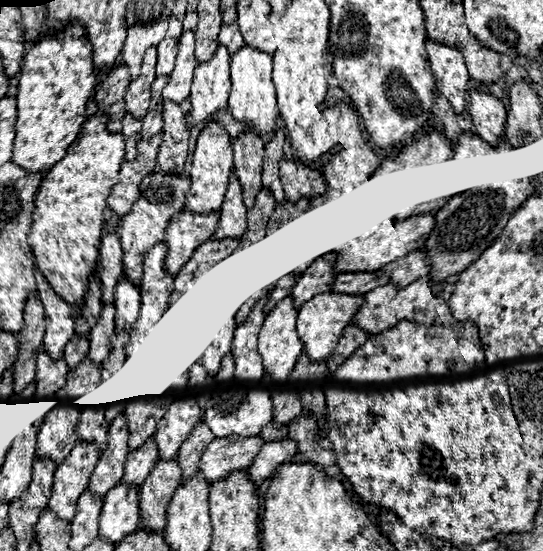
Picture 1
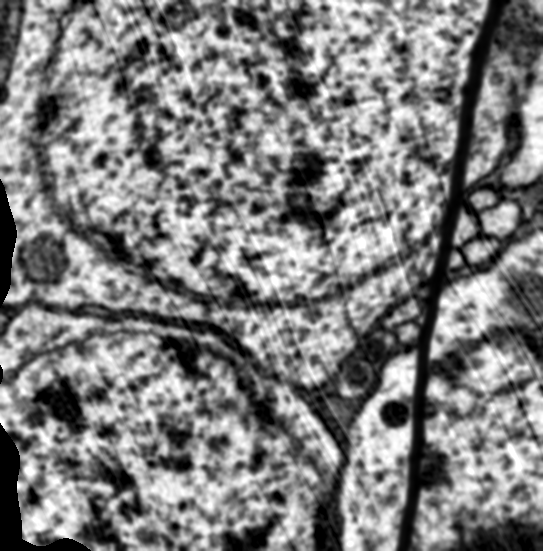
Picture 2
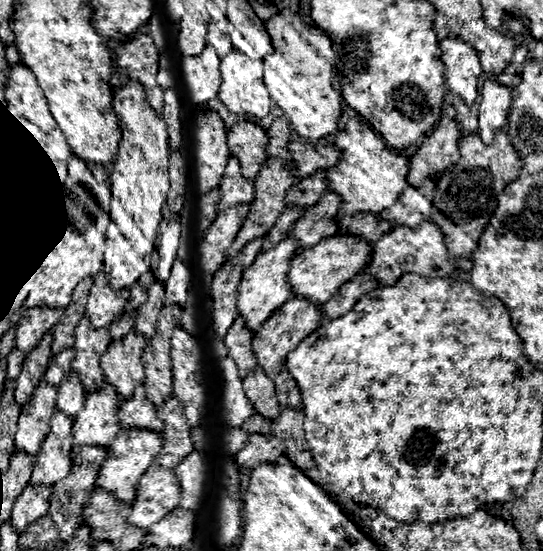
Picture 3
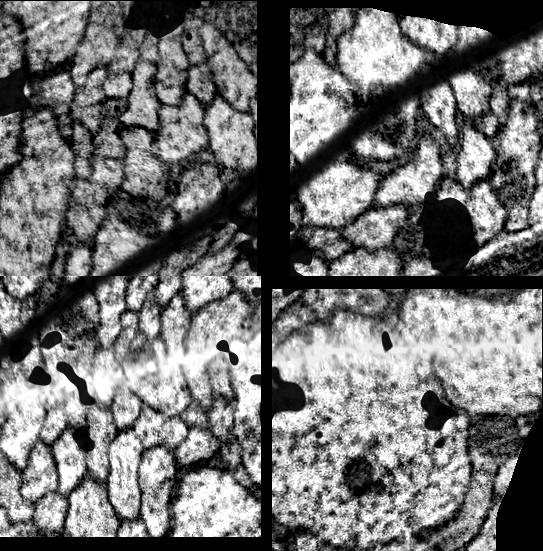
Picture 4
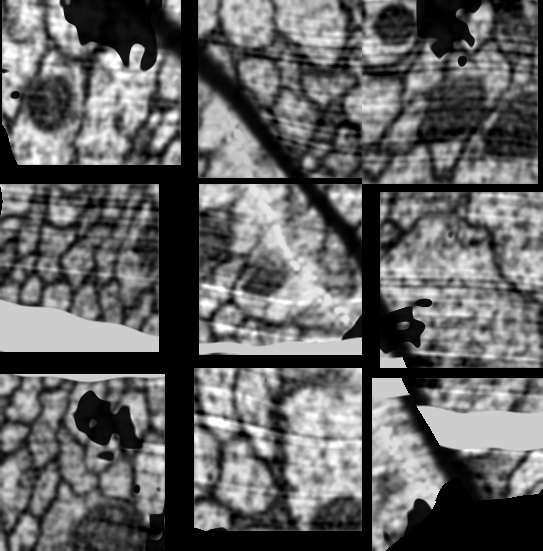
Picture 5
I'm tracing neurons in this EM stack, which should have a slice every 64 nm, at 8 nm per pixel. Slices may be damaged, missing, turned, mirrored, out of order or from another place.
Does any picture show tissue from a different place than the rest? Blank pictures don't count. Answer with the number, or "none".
2

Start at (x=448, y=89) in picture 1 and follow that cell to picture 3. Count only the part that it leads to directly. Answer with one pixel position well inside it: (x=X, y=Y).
(x=463, y=74)

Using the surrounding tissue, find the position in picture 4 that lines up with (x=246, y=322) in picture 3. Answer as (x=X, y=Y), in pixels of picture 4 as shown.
(x=181, y=307)

